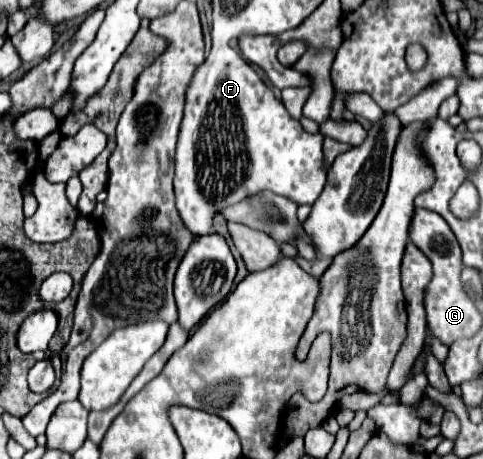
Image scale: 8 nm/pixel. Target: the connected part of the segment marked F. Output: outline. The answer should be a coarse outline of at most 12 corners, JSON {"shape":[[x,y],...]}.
{"shape":[[213,45],[187,89],[175,205],[195,235],[273,191],[313,205],[323,135]]}

